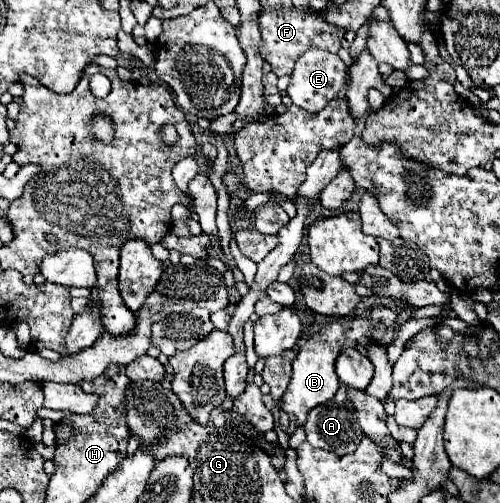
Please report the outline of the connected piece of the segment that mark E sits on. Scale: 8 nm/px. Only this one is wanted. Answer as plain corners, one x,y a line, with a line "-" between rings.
312,47
306,53
302,53
300,59
296,61
296,67
294,67
294,73
292,73
292,79
290,79
286,93
294,105
298,105
310,113
318,113
344,89
346,71
348,69
340,61
338,55
324,51
324,49
318,49
318,47

